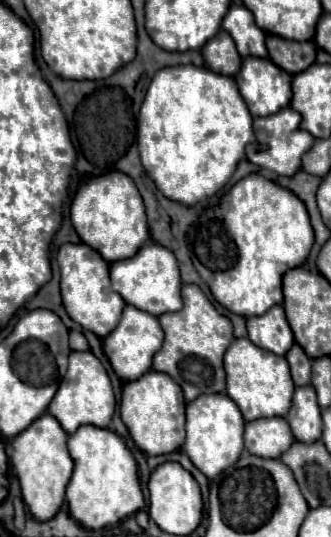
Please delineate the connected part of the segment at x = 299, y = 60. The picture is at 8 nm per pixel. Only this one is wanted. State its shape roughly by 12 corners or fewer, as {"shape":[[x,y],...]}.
{"shape":[[267,35],[269,59],[295,75],[315,63],[311,41]]}

